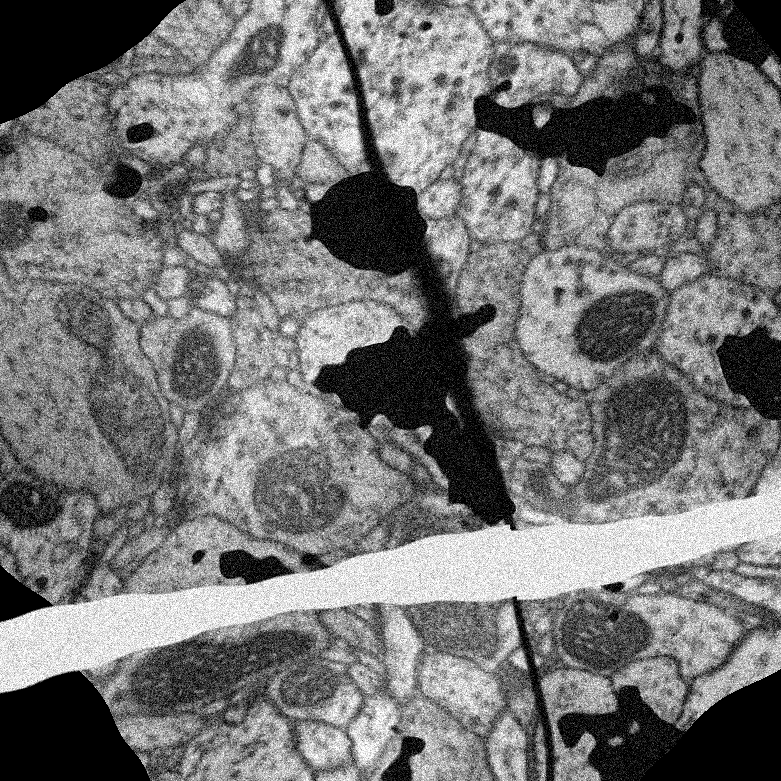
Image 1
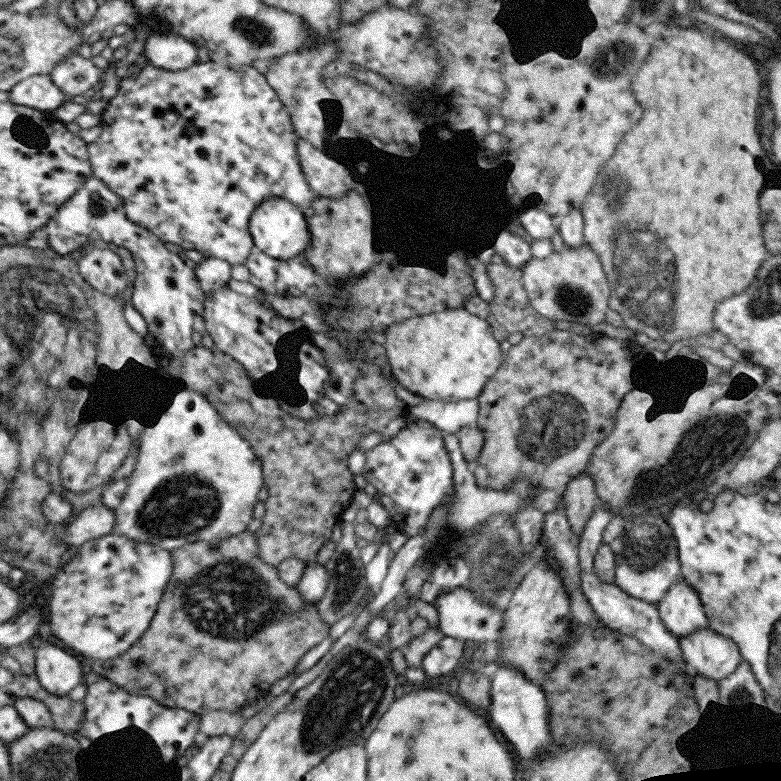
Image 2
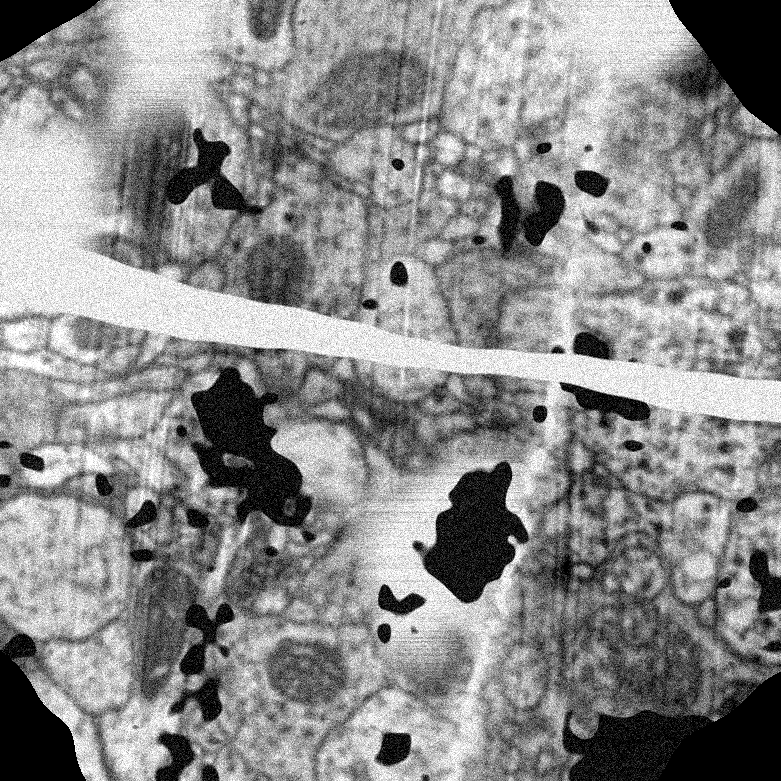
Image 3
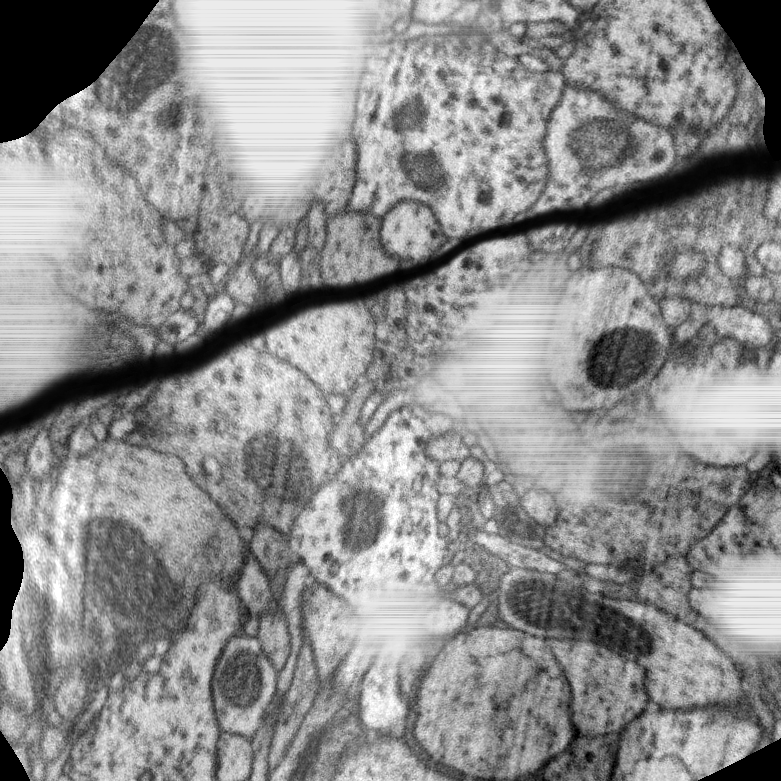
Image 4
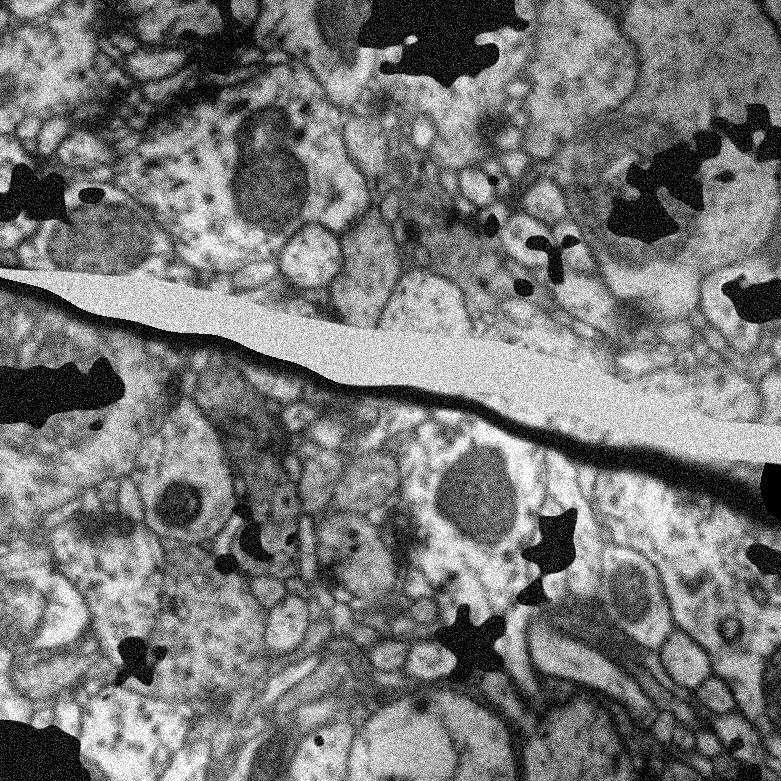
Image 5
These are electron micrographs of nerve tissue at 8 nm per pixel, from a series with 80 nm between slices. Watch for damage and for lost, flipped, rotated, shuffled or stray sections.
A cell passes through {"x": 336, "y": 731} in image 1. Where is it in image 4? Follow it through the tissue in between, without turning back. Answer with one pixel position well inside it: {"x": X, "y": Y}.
{"x": 236, "y": 762}

